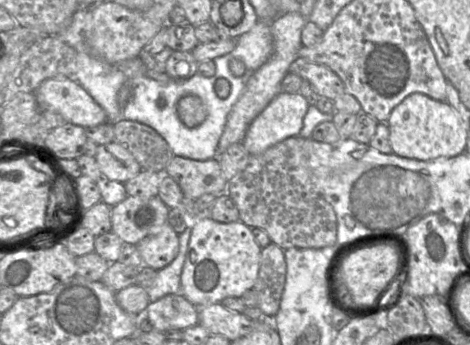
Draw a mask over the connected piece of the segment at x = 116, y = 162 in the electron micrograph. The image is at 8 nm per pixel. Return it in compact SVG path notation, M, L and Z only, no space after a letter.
M115 140L108 144L98 145L95 159L103 176L123 184L137 176L142 170L130 151Z

